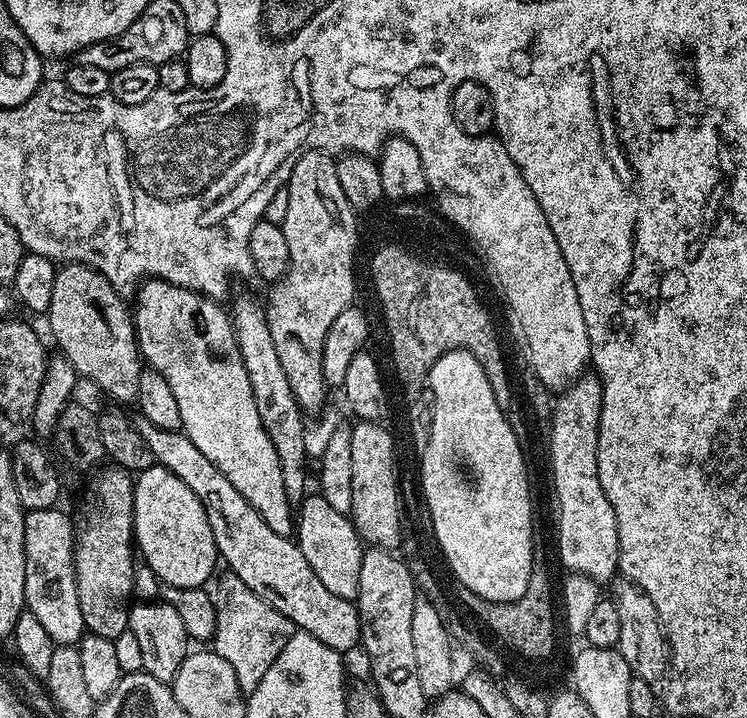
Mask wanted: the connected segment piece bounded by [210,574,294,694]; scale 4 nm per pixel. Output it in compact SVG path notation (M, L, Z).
M225 574L220 580L218 600L217 628L210 641L211 651L217 652L226 658L226 662L230 662L230 666L234 666L241 692L251 694L278 654L282 654L286 642L292 637L294 625L265 600L261 600L258 594L249 591L242 578L231 574Z

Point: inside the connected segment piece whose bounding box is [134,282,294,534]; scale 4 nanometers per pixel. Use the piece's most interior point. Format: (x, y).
(183, 334)

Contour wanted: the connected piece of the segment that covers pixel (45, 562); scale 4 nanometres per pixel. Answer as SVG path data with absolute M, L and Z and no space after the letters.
M59 507L25 511L26 530L26 590L24 602L27 611L52 636L56 646L76 646L86 629L82 606L78 602L76 585L76 538L74 524Z

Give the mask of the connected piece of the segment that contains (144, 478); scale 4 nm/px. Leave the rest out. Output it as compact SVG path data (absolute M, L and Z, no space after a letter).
M155 463L135 477L132 486L134 544L146 563L167 587L199 588L207 585L218 565L218 553L202 502L169 468Z

